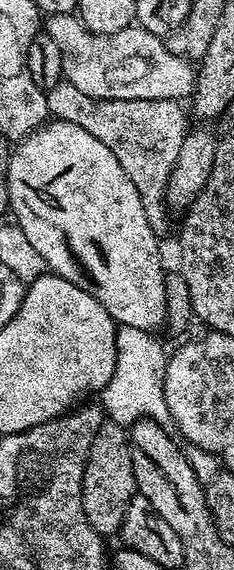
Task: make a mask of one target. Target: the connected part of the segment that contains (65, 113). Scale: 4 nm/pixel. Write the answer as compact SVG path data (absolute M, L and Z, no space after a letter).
M67 83L55 85L47 90L48 112L57 121L74 123L82 127L82 131L90 131L94 139L102 139L114 155L118 155L118 163L122 163L122 171L130 175L130 183L138 187L138 195L142 199L142 207L146 211L146 219L150 219L150 227L158 235L164 235L168 229L169 210L164 204L166 183L170 179L170 171L174 159L178 159L178 147L182 147L182 139L190 128L184 119L180 101L166 99L106 99L99 101L90 95L82 95L78 87Z

